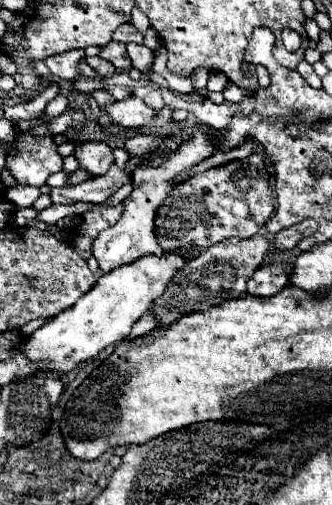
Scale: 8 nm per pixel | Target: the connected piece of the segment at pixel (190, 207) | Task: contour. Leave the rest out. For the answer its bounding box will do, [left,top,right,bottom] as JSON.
[157,154,275,252]

